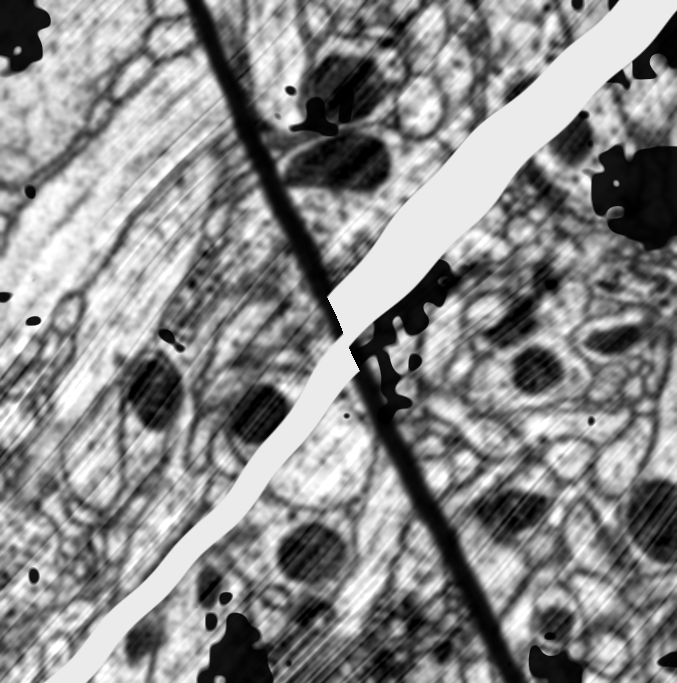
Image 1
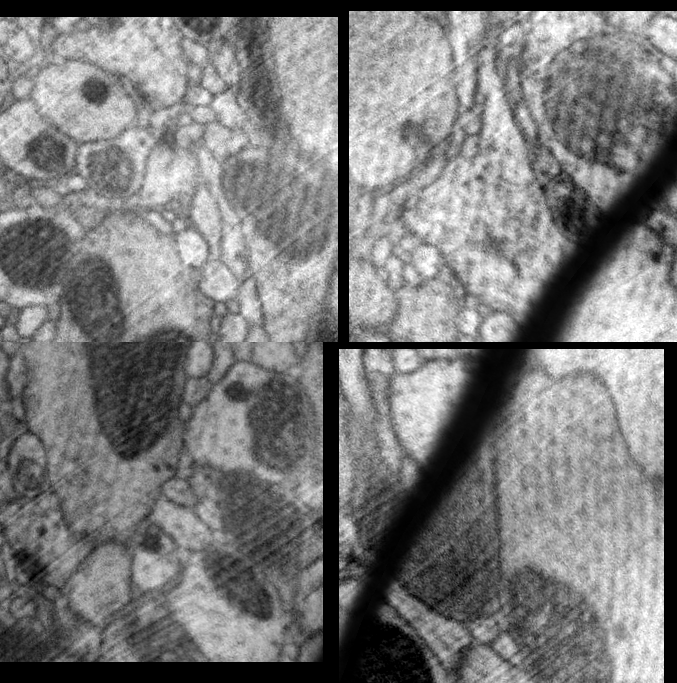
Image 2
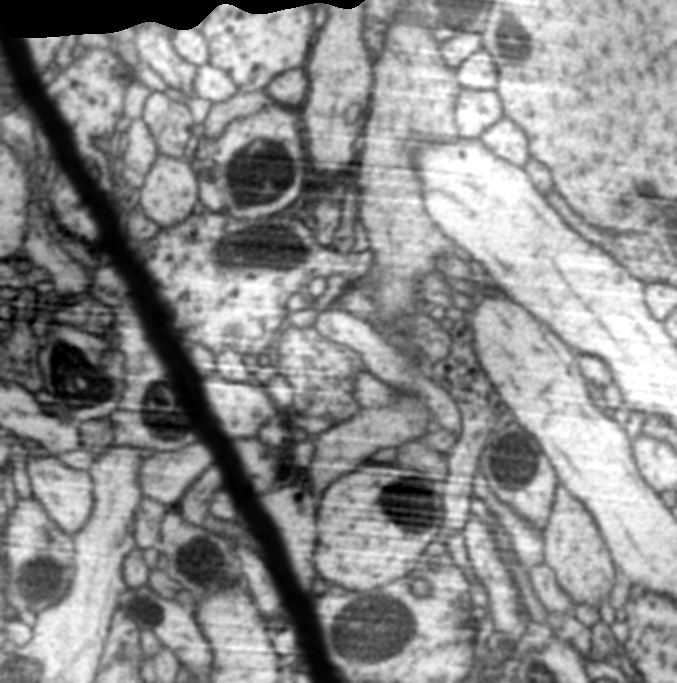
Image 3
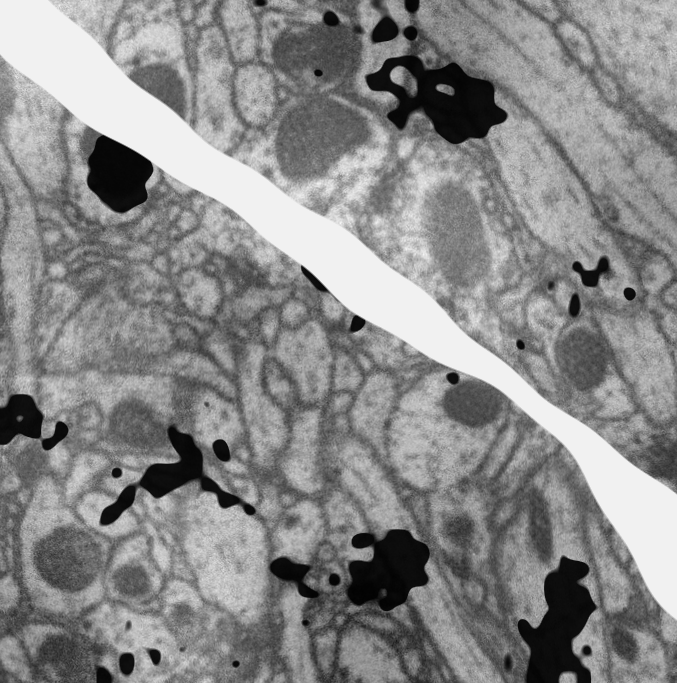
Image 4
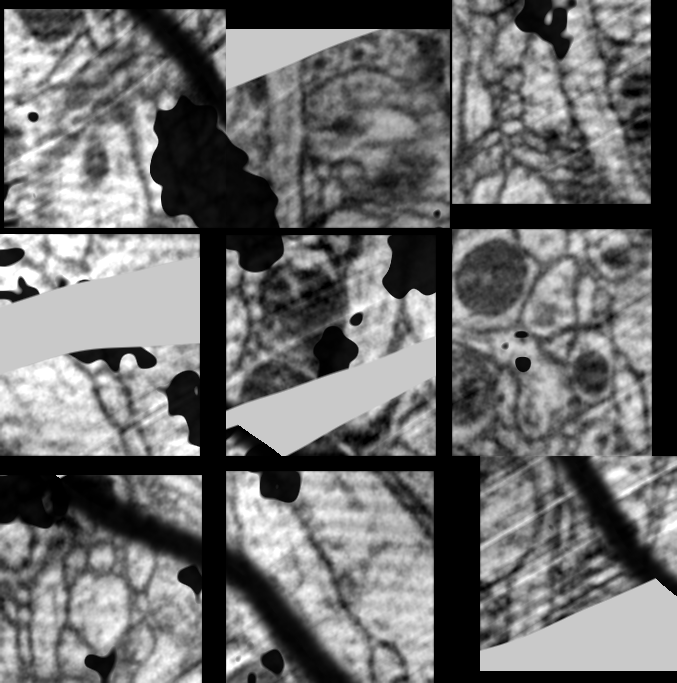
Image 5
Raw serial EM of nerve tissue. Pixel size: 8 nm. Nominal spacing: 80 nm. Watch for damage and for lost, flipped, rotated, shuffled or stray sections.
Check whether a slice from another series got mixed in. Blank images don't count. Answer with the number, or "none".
2

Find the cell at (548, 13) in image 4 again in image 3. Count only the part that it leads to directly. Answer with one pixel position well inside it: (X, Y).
(477, 111)

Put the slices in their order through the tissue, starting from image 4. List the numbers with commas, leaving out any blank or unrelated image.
4, 5, 1, 3

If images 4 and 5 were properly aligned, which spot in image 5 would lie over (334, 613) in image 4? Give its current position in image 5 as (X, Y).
(507, 144)

